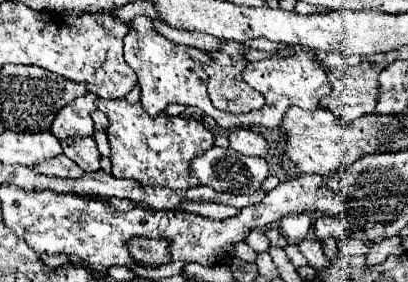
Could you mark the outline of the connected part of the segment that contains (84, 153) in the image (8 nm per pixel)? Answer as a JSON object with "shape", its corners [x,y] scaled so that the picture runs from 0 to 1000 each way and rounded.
{"shape":[[[230,486],[152,500],[152,528],[157,528],[157,550],[172,557],[176,571],[186,571],[206,606],[240,606],[245,599],[250,550],[235,521]]]}

